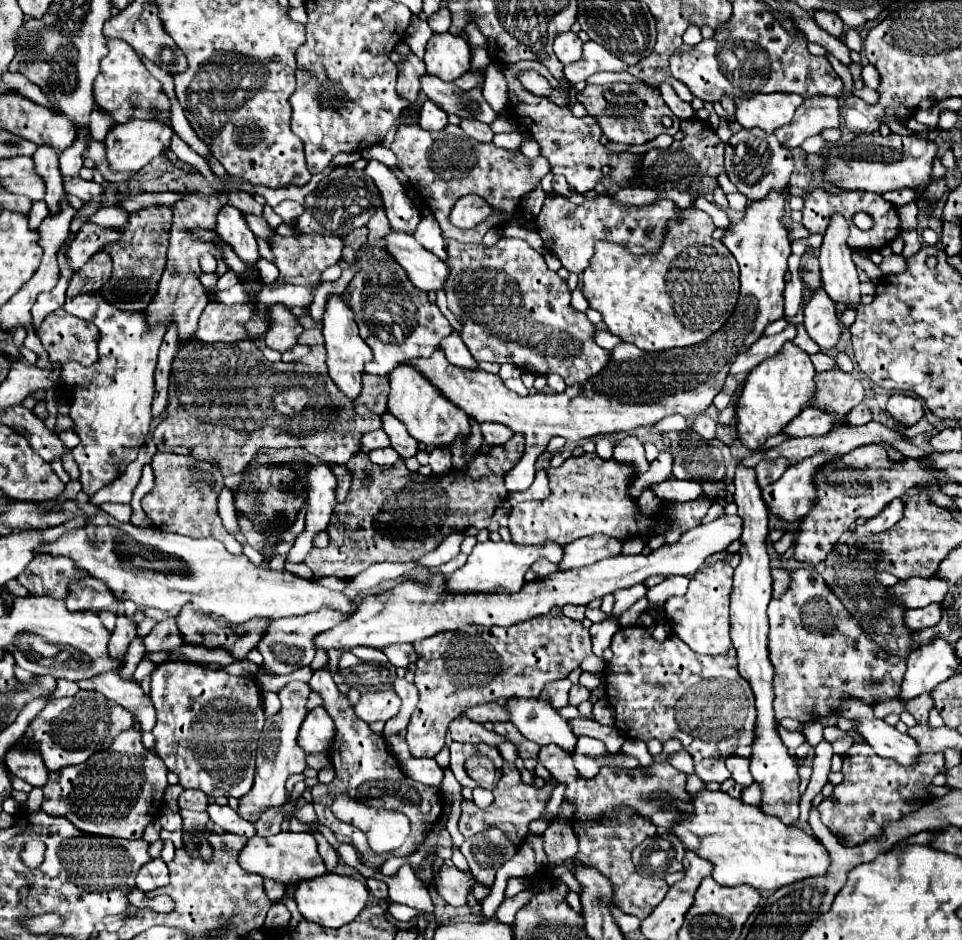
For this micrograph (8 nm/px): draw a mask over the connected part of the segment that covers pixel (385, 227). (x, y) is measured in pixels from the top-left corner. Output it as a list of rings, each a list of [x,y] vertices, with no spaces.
[[[378,207],[378,209],[374,211],[374,215],[370,217],[368,229],[370,229],[370,241],[376,241],[376,239],[380,239],[380,237],[386,237],[386,235],[392,231],[382,207]]]

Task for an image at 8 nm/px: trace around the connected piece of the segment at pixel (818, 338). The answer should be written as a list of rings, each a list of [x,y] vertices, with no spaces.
[[[820,289],[812,293],[812,299],[804,307],[804,327],[820,347],[834,347],[840,339],[842,329],[834,301]]]

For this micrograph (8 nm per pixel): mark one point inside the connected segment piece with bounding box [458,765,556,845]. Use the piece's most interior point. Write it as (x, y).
(516, 805)

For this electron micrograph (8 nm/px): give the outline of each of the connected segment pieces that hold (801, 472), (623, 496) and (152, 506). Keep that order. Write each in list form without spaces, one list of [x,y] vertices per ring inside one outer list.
[[[820,453],[790,465],[776,483],[762,489],[762,497],[768,505],[768,511],[788,523],[802,519],[808,509],[812,509],[812,501],[816,501],[816,487],[812,485],[816,469],[820,469],[824,461],[834,459],[834,455]]]
[[[596,453],[582,457],[570,457],[560,467],[548,467],[550,497],[544,501],[530,501],[516,505],[508,515],[508,531],[514,543],[520,545],[542,545],[544,541],[558,541],[568,545],[574,539],[604,533],[616,539],[630,539],[650,533],[650,525],[658,525],[640,513],[634,499],[628,497],[634,471],[614,459],[604,461]]]
[[[156,453],[152,459],[152,469],[156,475],[156,485],[154,489],[144,495],[142,499],[142,509],[154,523],[154,527],[172,531],[178,535],[188,535],[192,539],[202,539],[202,537],[214,537],[224,543],[224,547],[240,555],[242,545],[236,541],[234,535],[230,535],[218,515],[216,503],[218,503],[218,493],[224,487],[224,477],[216,465],[196,461],[194,457],[184,457],[184,455],[174,455],[174,453]]]

